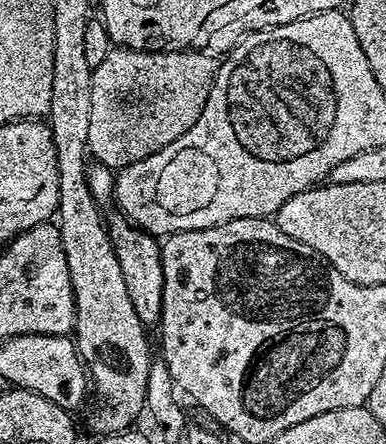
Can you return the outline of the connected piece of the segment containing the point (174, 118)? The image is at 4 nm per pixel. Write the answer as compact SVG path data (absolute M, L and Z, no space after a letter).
M118 47L100 61L100 65L93 68L94 76L92 77L92 121L88 125L88 145L90 146L89 154L97 162L111 169L121 169L130 163L140 161L157 151L163 151L172 141L176 141L198 120L200 113L206 104L206 98L210 92L210 86L214 83L214 73L216 70L215 60L210 60L206 56L207 52L202 49L193 51L131 51L128 47Z

